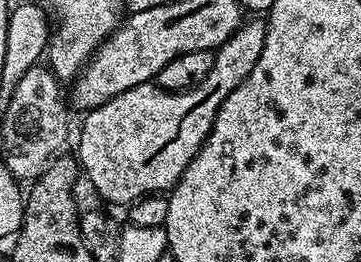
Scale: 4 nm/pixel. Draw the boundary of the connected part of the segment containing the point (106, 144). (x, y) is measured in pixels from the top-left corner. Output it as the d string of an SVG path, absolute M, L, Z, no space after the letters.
M244 19L241 27L215 49L209 78L193 90L166 92L152 82L133 86L133 90L125 90L125 94L117 94L117 98L109 98L109 102L90 109L79 128L77 164L96 194L111 204L130 206L145 196L170 193L211 133L221 102L257 66L257 58L265 50L266 33L266 19Z

